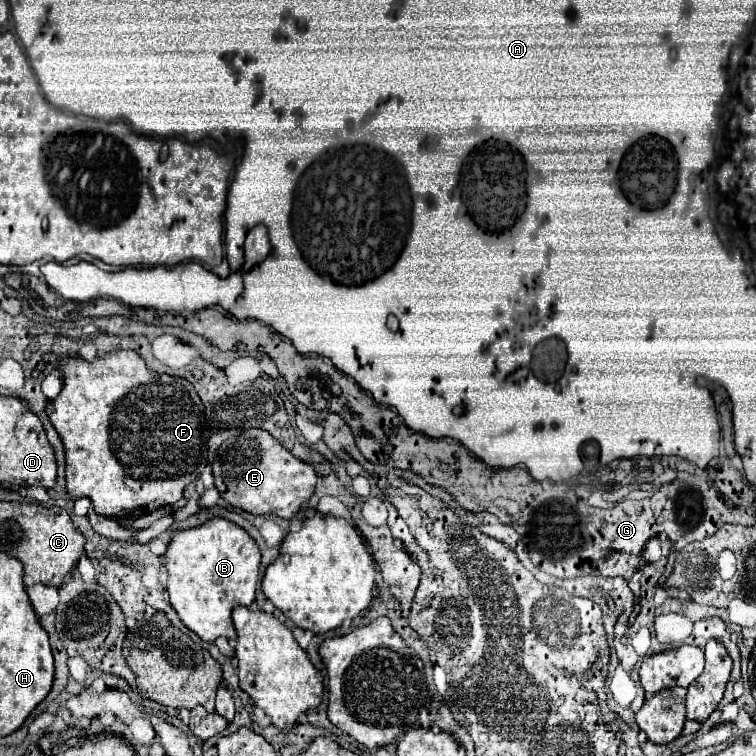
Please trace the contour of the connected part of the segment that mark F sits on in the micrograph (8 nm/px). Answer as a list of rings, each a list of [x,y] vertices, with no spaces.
[[[112,350],[108,354],[104,354],[102,358],[94,358],[92,362],[86,362],[78,356],[62,356],[60,358],[60,372],[62,372],[62,390],[58,394],[58,398],[50,400],[46,404],[46,414],[54,426],[54,430],[58,432],[62,444],[64,444],[64,452],[66,452],[66,490],[72,498],[90,498],[92,506],[96,510],[96,514],[100,516],[110,516],[110,518],[128,518],[128,516],[142,516],[148,512],[154,512],[156,508],[162,506],[170,506],[176,504],[182,498],[184,488],[198,480],[200,472],[204,470],[206,462],[206,452],[208,452],[208,428],[204,422],[204,406],[194,390],[194,386],[184,380],[184,378],[174,378],[174,376],[158,376],[152,370],[146,368],[144,360],[138,356],[138,352],[134,350]]]

